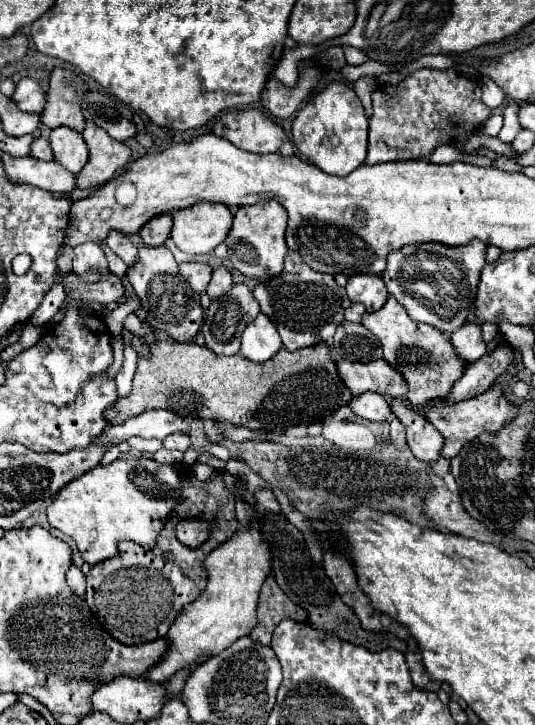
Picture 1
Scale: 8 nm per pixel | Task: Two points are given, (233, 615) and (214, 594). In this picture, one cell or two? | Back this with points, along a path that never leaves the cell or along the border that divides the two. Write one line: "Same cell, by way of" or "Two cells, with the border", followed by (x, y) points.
Same cell, by way of (220, 607)

